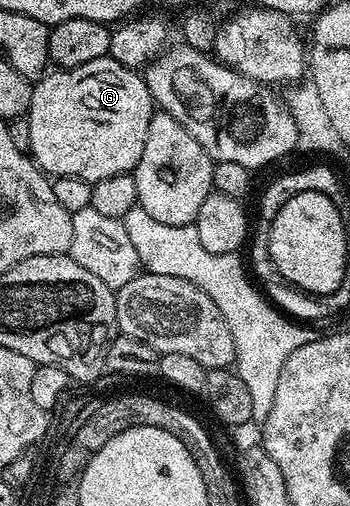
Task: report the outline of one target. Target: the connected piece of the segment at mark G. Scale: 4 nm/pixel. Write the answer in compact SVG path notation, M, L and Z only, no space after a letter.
M105 57L95 59L94 61L86 61L86 65L78 65L67 69L52 69L47 72L33 86L32 100L30 101L30 109L27 113L27 121L30 125L30 145L27 150L30 152L30 158L45 175L55 177L57 175L65 175L66 177L78 177L84 179L87 183L97 183L102 181L102 177L114 177L115 175L127 175L135 172L138 161L142 157L142 145L146 141L146 129L150 129L150 121L154 114L154 104L148 87L144 83L144 76L139 70L131 67L124 67L116 59Z

